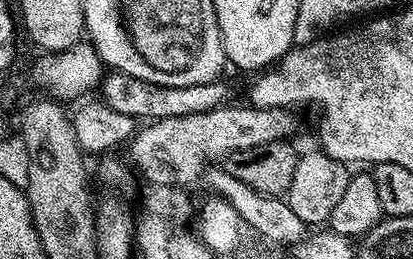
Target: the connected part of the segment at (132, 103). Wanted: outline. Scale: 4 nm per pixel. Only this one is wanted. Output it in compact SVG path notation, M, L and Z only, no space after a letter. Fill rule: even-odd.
M110 71L102 78L100 86L101 100L121 114L137 119L172 119L180 115L200 115L200 111L212 111L231 100L230 89L225 80L196 83L188 87L168 87L160 83L148 83L148 79L136 79L136 75L128 75ZM146 117L146 118L143 118Z

